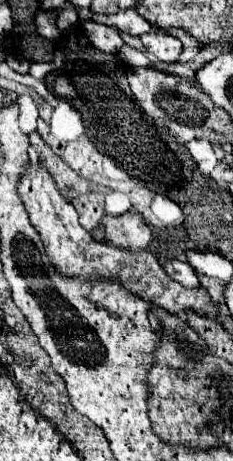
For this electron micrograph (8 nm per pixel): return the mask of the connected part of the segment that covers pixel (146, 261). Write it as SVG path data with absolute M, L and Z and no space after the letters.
M29 161L29 163L27 163L23 175L19 177L19 185L17 185L17 187L19 187L17 193L19 193L23 205L25 205L27 213L29 213L31 223L39 229L39 235L41 235L45 247L47 247L47 253L49 253L51 263L53 263L63 275L75 275L75 277L117 277L117 279L123 283L123 287L127 287L131 293L143 297L145 301L149 301L149 303L153 303L153 305L159 305L159 307L167 309L169 313L179 313L179 311L183 311L183 309L193 309L193 311L197 311L197 313L201 313L201 315L215 317L215 303L211 303L205 287L185 289L183 285L175 283L175 281L163 271L163 267L161 267L161 263L157 261L157 257L147 251L147 245L149 245L149 241L151 241L151 231L149 231L149 227L145 225L143 217L141 217L137 211L131 209L129 239L125 239L125 233L123 233L121 245L119 245L117 239L115 239L115 241L113 241L113 247L109 247L109 245L105 245L103 242L94 241L91 234L88 234L88 232L81 227L79 216L73 207L73 203L67 201L67 199L59 193L55 179L53 179L51 173L41 165L41 161Z

